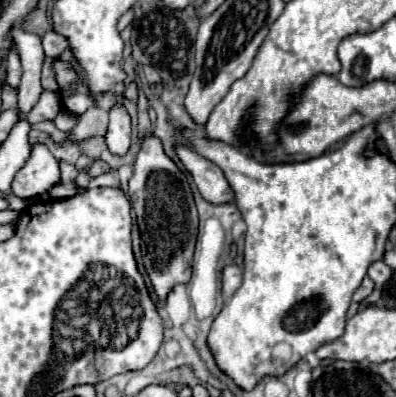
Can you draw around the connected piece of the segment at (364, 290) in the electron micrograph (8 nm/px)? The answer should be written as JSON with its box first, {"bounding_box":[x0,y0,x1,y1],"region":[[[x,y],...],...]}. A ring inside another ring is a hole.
{"bounding_box":[353,276,373,302],"region":[[[365,276],[363,278],[363,282],[361,282],[361,286],[355,290],[355,294],[353,294],[353,300],[355,302],[361,302],[363,298],[367,298],[371,292],[373,292],[373,280],[369,280],[369,276]]]}

